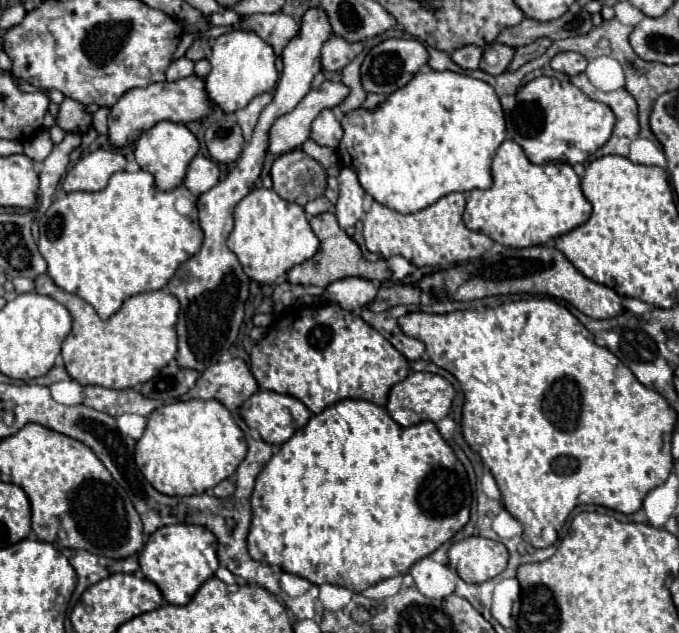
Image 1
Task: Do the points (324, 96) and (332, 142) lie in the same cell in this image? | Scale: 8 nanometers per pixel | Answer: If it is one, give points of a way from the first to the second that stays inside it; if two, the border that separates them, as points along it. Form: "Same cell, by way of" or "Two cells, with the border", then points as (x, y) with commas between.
Two cells, with the border (310, 142), (311, 125), (316, 116), (322, 110), (328, 108), (336, 109)

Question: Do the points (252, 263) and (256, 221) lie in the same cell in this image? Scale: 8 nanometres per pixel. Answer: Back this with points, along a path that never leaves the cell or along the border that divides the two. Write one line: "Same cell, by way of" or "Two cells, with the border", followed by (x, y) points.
Same cell, by way of (257, 260), (256, 239)

